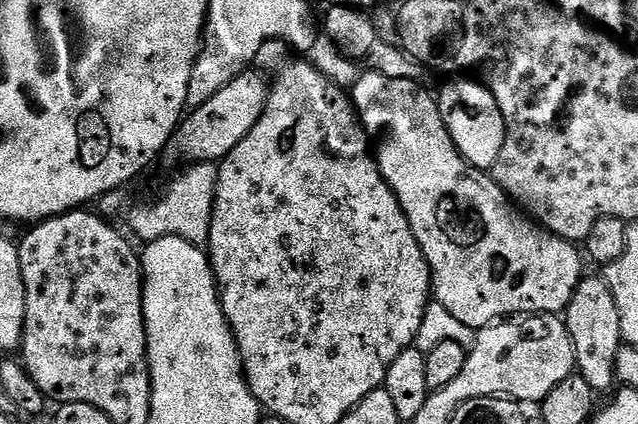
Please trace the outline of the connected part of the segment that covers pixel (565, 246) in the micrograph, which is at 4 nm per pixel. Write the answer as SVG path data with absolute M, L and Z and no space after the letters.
M366 70L359 75L358 81L353 86L352 99L354 109L358 111L358 119L362 122L362 129L366 131L367 136L376 138L376 159L380 174L396 194L396 198L408 218L408 226L412 226L412 234L416 234L416 242L420 242L420 250L424 250L424 258L430 267L433 299L442 304L444 310L448 310L448 314L452 314L452 318L460 318L460 322L464 322L464 326L475 330L486 328L495 322L505 321L507 318L522 318L527 314L565 313L568 302L584 275L584 269L582 269L583 253L579 249L578 253L574 249L577 247L571 241L560 238L556 233L548 231L531 217L519 211L510 197L506 195L506 191L494 181L493 175L487 174L483 169L474 168L463 158L460 150L456 150L456 146L452 142L452 134L448 134L448 126L444 126L444 118L438 109L435 93L429 87L423 87L416 81L408 81L404 78L389 80L384 74Z

